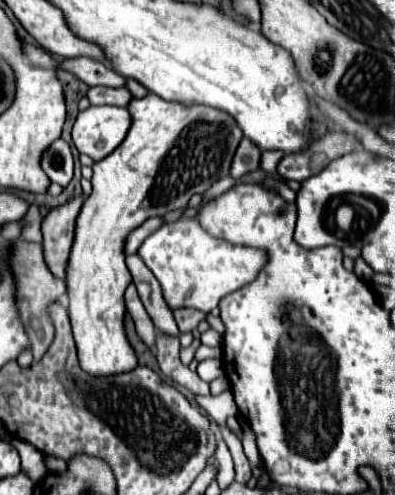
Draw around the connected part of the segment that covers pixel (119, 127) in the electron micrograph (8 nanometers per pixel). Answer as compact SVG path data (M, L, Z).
M91 105L77 115L73 125L73 143L79 153L89 155L93 161L101 161L121 145L129 127L131 115L127 109Z

